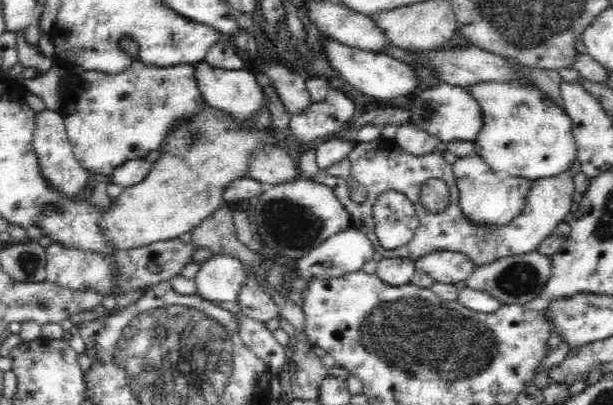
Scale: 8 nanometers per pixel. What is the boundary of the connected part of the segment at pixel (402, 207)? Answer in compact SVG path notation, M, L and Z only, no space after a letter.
M395 191L381 193L372 206L375 234L383 248L405 246L413 237L417 221L411 201Z

